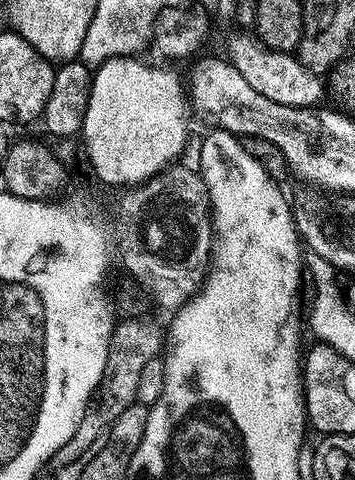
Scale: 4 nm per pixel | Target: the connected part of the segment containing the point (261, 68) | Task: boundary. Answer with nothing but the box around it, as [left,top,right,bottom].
[226,30,325,108]

